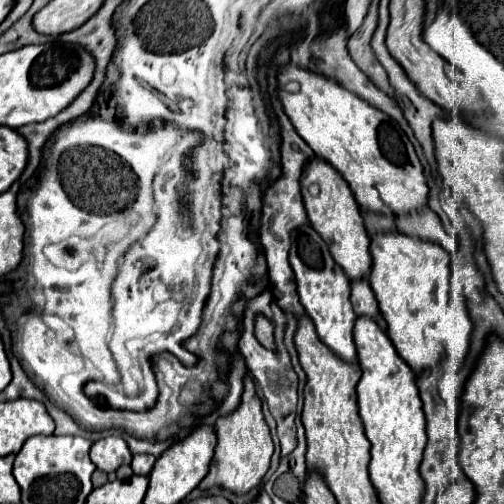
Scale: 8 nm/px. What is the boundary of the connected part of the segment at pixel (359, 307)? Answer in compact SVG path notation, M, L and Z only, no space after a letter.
M367 279L351 281L351 303L357 315L371 315L375 317L377 313L377 301L375 295L367 283Z

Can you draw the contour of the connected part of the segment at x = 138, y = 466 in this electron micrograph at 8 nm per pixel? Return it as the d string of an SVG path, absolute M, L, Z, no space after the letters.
M133 455L131 467L133 467L135 475L149 475L153 463L155 463L155 457L153 455Z

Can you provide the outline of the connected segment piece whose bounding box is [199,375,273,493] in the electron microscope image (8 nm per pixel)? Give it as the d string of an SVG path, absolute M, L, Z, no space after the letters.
M245 375L245 379L243 379L241 403L237 405L237 409L233 413L219 417L215 423L215 429L217 429L215 455L213 455L209 473L199 483L199 489L205 491L205 489L211 489L213 485L221 485L235 493L247 493L249 489L259 485L259 481L263 479L263 475L269 469L269 461L273 455L273 439L271 439L269 427L263 419L261 399L257 395L255 381L251 379L251 375Z

